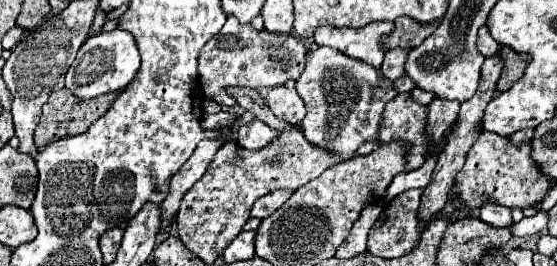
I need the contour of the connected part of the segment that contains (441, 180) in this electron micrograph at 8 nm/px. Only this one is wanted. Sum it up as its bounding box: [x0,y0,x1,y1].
[417,55,503,229]

